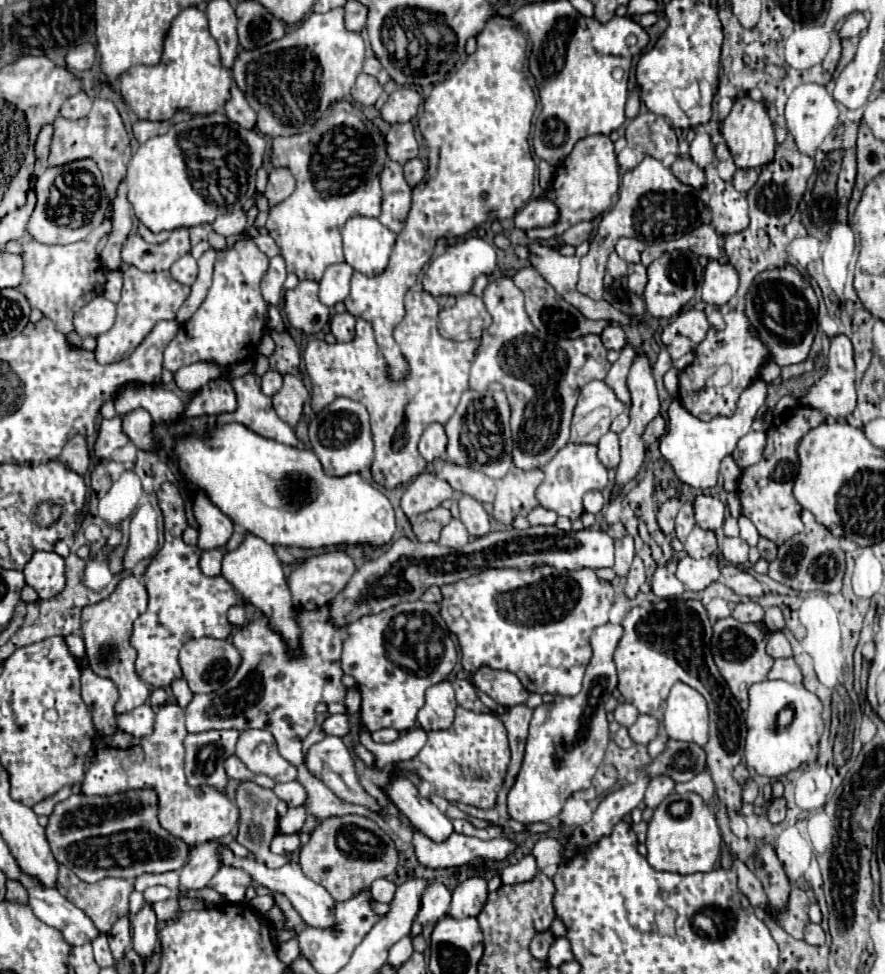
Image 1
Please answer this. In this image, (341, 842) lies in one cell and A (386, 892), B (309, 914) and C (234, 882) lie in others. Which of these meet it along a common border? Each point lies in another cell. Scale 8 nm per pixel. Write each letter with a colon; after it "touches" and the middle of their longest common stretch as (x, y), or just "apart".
A: touches (380, 878)
B: touches (317, 883)
C: apart

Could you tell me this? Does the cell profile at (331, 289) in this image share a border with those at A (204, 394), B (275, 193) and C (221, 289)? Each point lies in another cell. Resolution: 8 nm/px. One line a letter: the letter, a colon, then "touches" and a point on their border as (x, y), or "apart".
A: apart
B: apart
C: apart

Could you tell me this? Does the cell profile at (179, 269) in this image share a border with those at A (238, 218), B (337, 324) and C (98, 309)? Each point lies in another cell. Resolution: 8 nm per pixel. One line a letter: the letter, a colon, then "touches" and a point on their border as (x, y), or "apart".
A: apart
B: apart
C: apart

